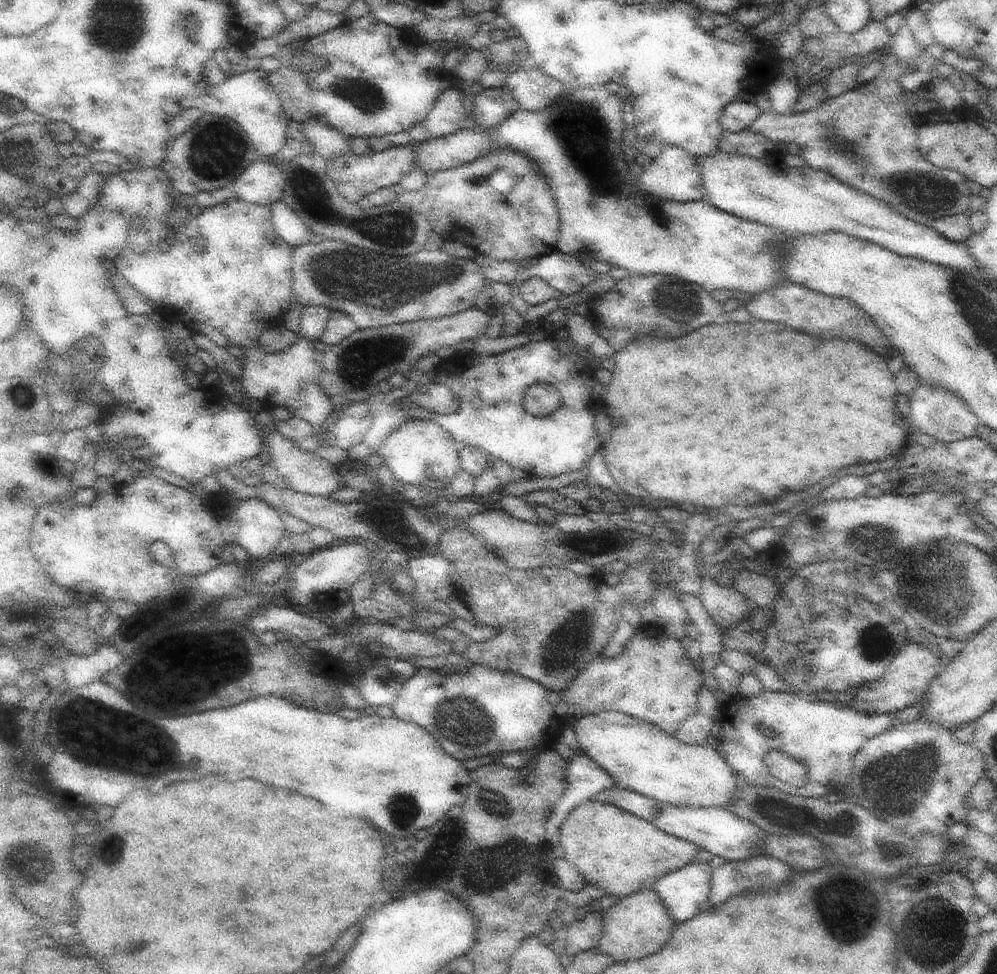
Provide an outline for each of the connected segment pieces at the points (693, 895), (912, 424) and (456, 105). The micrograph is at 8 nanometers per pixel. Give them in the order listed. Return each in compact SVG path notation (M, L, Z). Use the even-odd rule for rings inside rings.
M693 862L663 876L654 890L679 925L711 905L711 876L708 863Z
M920 383L908 399L910 411L906 422L910 438L912 433L918 430L944 442L957 441L976 434L978 424L980 424L978 417L959 396L946 391L945 388Z
M458 88L446 89L425 120L429 138L447 137L458 132L469 111L468 101Z

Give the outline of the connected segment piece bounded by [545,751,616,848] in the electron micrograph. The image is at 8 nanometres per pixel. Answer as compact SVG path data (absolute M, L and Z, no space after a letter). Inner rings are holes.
M582 751L568 763L568 788L556 803L545 826L545 839L553 848L561 844L561 826L569 812L580 803L594 799L601 790L613 787L615 780Z

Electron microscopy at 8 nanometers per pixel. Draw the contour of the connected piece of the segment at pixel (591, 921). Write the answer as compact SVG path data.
M601 911L587 913L582 920L575 920L564 932L566 953L574 958L581 952L596 948L601 939Z

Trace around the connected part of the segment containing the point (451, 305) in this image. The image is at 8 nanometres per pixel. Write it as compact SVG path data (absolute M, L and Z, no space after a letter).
M324 236L319 243L308 241L293 248L291 273L297 302L304 307L318 305L328 308L329 311L344 312L360 329L377 329L420 319L433 321L464 312L475 306L475 300L488 281L475 260L452 256L442 248L434 251L424 248L410 256L392 256L375 253L349 242Z

